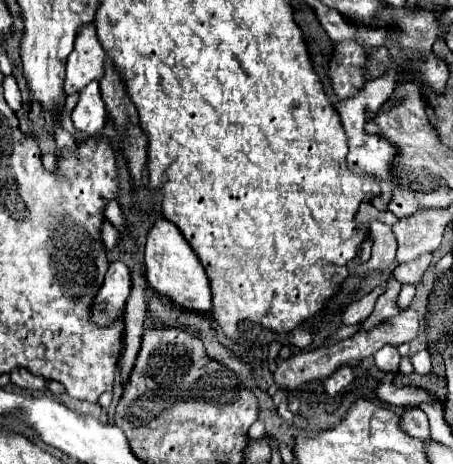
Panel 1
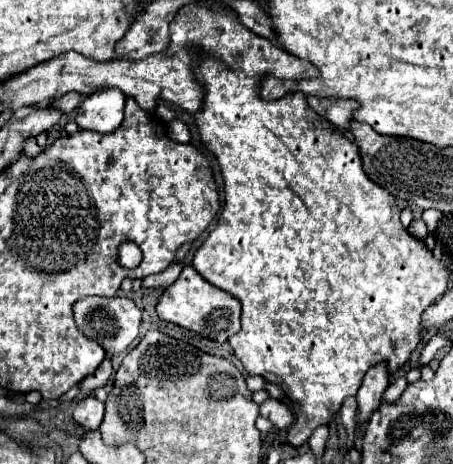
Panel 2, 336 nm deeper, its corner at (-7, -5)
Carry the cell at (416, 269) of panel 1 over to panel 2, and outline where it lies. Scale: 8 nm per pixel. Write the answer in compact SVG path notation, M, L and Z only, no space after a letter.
M378 362L366 372L364 382L356 394L360 424L366 422L370 418L370 414L380 406L380 400L382 400L386 386L388 386L388 364Z

